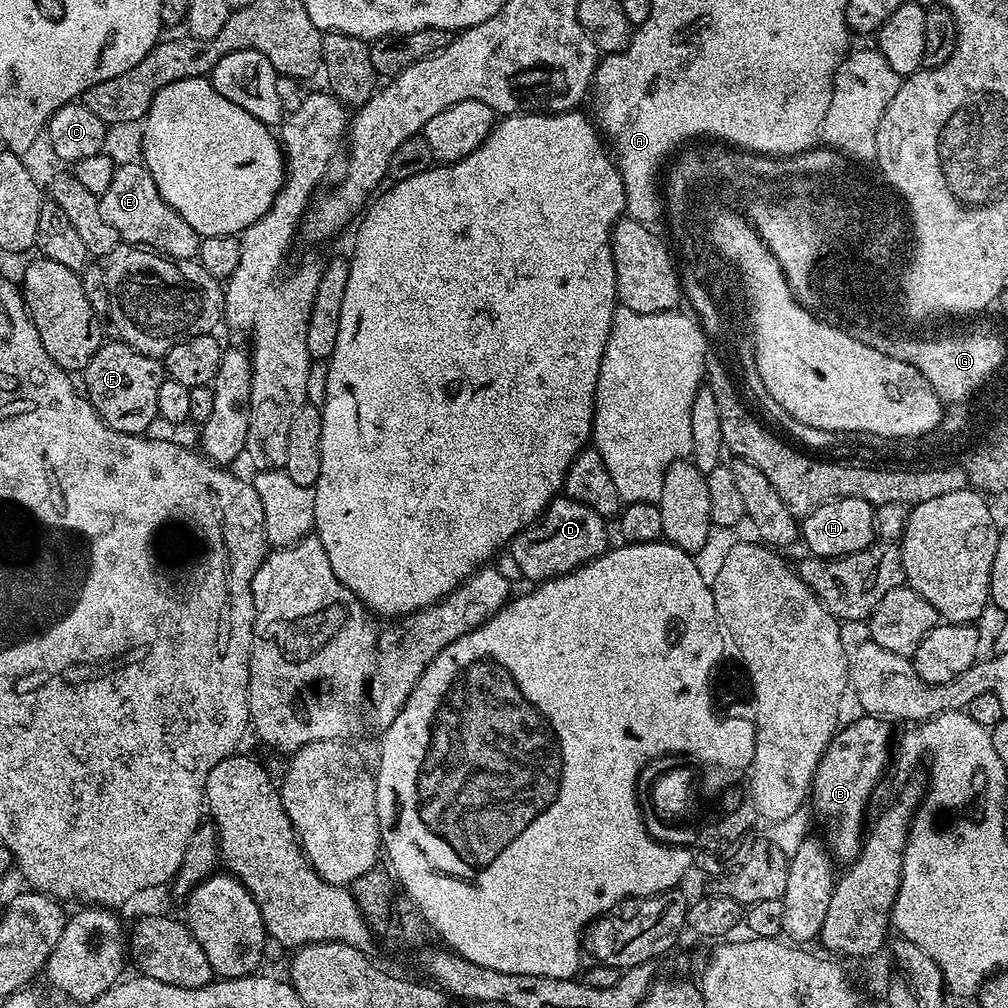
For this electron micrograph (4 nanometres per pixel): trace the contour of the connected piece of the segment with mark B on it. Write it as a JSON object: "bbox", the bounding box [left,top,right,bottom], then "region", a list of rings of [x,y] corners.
{"bbox":[810,714,894,862],"region":[[[863,714],[857,717],[853,724],[845,723],[826,746],[810,789],[810,804],[828,819],[826,840],[831,855],[843,862],[855,860],[860,852],[862,833],[866,828],[864,811],[868,808],[868,799],[876,783],[883,778],[888,768],[888,751],[894,748],[892,736],[888,733],[889,725],[885,721]]]}

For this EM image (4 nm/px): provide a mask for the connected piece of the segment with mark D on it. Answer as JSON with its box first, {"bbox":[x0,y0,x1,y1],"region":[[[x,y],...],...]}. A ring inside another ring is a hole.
{"bbox":[510,498,608,582],"region":[[[557,498],[541,512],[532,524],[527,524],[510,541],[510,553],[525,581],[543,582],[564,576],[575,568],[588,564],[595,556],[608,551],[608,528],[605,517],[577,500]]]}

